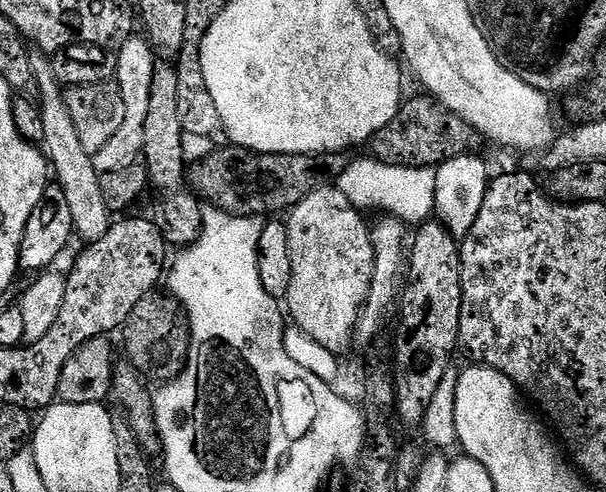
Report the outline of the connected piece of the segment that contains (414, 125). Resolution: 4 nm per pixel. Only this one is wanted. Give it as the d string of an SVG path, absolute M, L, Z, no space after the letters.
M407 97L399 106L394 119L374 133L368 143L368 149L377 162L393 166L437 168L442 162L452 160L453 157L471 153L470 142L474 142L474 134L470 134L470 130L466 130L466 126L458 122L461 116L449 105L442 105L435 97L425 97Z

